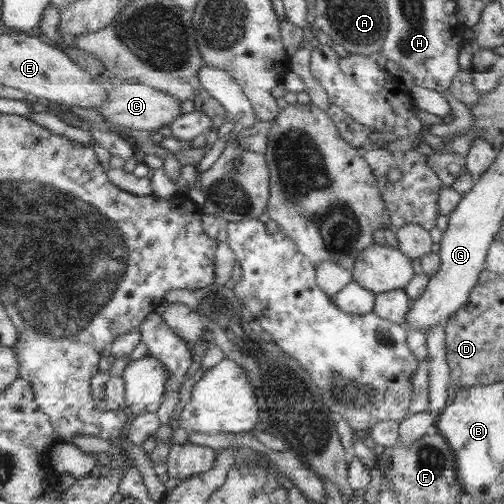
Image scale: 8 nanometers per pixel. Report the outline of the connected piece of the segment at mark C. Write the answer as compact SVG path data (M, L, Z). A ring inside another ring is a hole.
M122 82L109 83L110 100L99 110L108 122L139 131L156 132L163 126L169 127L183 115L183 101L161 89L145 84Z

